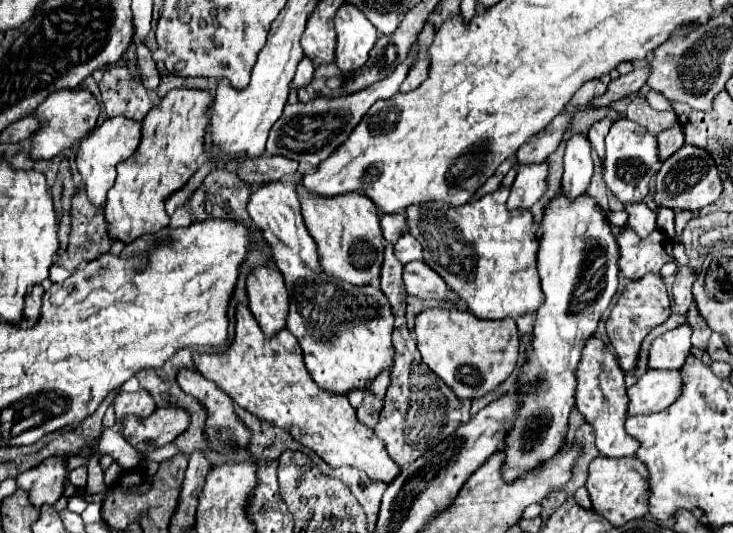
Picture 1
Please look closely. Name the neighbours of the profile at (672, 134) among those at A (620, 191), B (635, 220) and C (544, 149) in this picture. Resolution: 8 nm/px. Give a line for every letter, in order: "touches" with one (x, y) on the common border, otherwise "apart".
A: touches (658, 149)
B: apart
C: apart

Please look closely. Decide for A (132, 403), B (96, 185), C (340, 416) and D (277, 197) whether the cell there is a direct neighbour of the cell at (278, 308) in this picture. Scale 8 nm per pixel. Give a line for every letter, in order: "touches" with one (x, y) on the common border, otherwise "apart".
A: apart
B: apart
C: touches (259, 323)
D: touches (287, 294)

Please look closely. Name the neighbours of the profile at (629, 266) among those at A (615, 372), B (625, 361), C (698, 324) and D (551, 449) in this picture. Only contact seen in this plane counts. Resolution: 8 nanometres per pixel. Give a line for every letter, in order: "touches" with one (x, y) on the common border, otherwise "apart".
A: apart
B: touches (645, 274)
C: apart
D: touches (619, 254)

